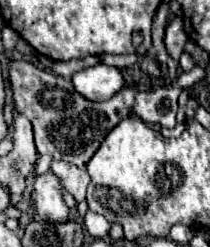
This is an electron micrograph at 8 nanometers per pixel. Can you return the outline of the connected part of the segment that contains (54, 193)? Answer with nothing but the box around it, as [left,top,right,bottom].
[32,172,68,222]

